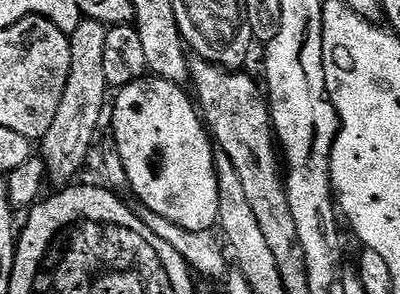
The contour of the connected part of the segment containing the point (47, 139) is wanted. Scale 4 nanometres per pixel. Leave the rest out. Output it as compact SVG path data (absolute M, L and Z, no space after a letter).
M84 19L70 35L72 64L69 65L68 82L56 110L51 128L41 139L42 157L50 177L59 174L59 182L71 179L81 168L91 150L95 132L99 128L109 87L103 68L103 52L108 29L106 25L91 19Z

